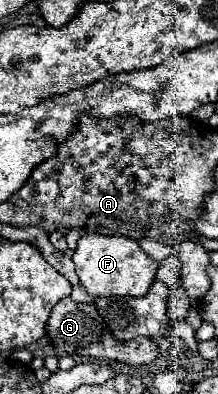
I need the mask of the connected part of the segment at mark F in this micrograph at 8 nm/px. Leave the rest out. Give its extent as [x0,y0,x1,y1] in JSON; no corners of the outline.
[73,232,159,298]

